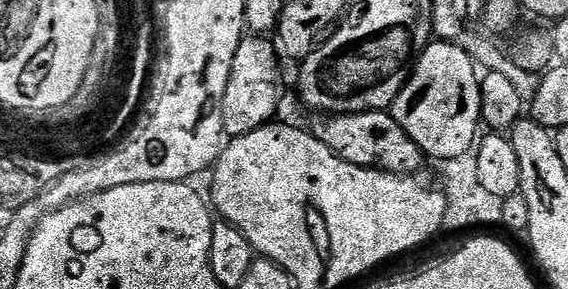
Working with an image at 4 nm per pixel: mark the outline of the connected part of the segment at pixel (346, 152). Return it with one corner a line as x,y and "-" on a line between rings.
365,110
362,114
336,114
334,116
320,113
309,125
309,132
317,140
321,140
321,144
325,144
325,148
333,151
338,158
345,160
354,166
369,166
373,170
383,170
387,174
401,174
404,176
415,176
420,173
419,169
423,166
425,155
423,149
404,132
401,124
397,124
397,120
392,118
387,110

